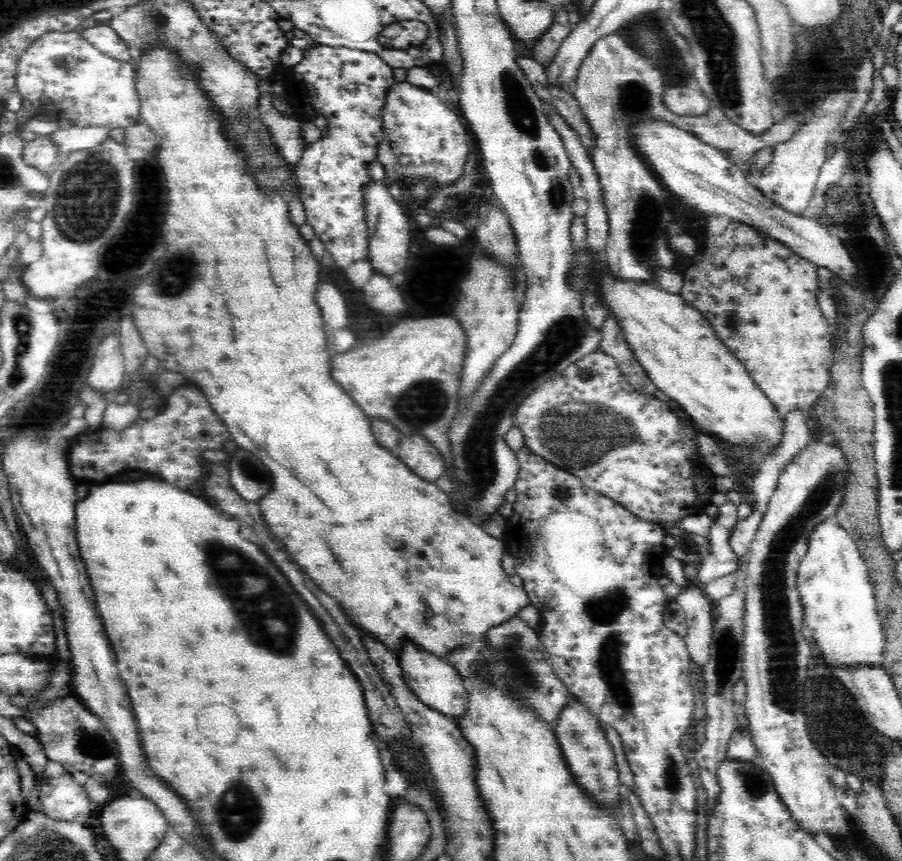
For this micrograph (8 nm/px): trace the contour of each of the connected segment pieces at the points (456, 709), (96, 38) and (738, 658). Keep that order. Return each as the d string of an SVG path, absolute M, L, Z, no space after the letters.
M406 644L404 652L398 652L403 677L408 688L415 694L420 702L439 710L442 714L456 721L465 712L465 703L468 702L468 692L465 692L464 685L460 682L460 674L456 674L456 668L434 654L424 652L422 648L414 644Z
M98 23L94 28L84 30L81 35L94 48L98 48L104 53L108 52L111 58L118 58L121 62L128 62L128 58L130 58L129 46L106 23Z
M741 584L736 585L736 590L719 601L716 601L716 619L714 618L713 635L711 638L711 655L702 665L702 676L704 677L705 694L705 742L696 751L695 760L699 765L699 777L702 788L707 792L707 799L702 808L702 820L706 820L711 815L713 804L718 794L720 785L717 779L718 764L727 757L728 740L739 727L738 718L734 713L734 699L732 690L736 682L743 678L744 664L744 612L746 612L745 593Z

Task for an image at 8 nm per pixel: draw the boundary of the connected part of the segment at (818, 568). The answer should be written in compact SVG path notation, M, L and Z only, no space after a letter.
M832 518L820 521L808 542L807 553L797 570L796 590L804 610L804 626L814 628L814 638L832 666L863 668L858 664L882 664L884 633L880 626L877 593L870 568L861 556L852 536Z

